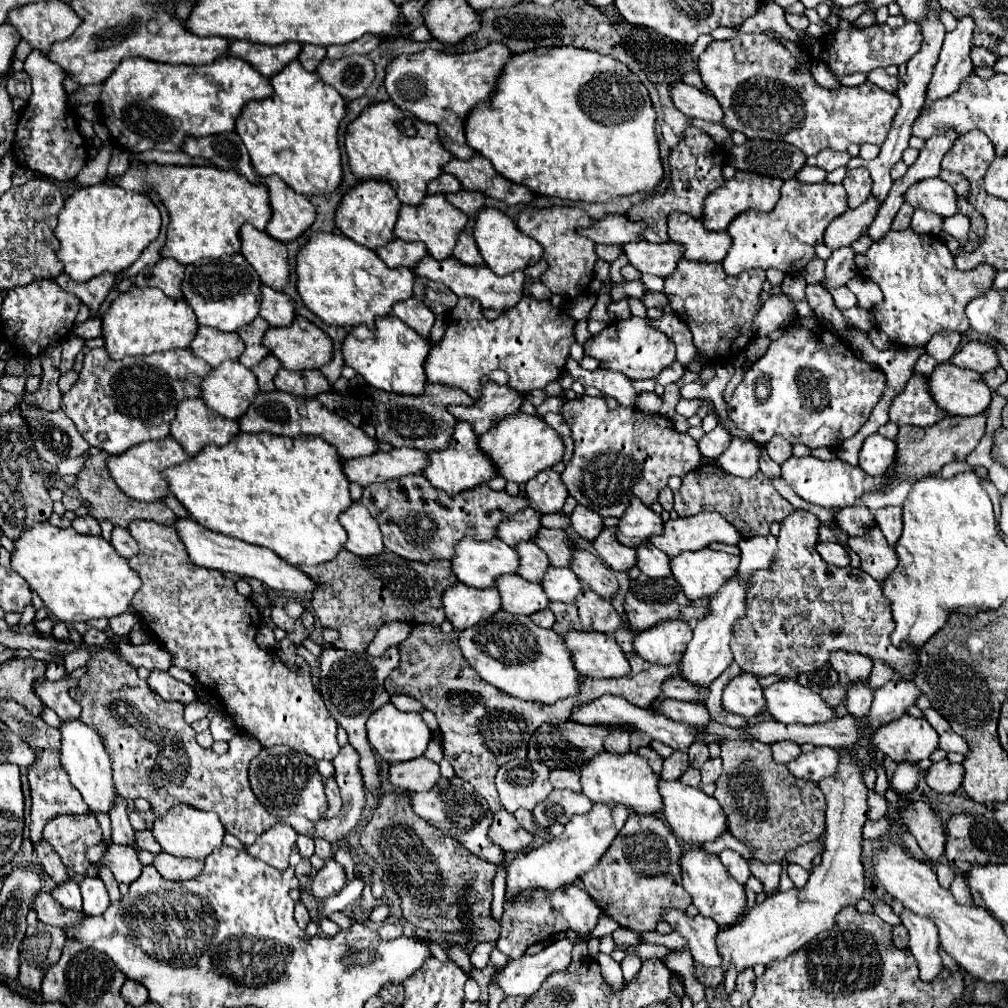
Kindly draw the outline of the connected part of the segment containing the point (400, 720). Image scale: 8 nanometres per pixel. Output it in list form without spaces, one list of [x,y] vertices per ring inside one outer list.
[[[390,702],[384,704],[380,710],[376,710],[370,716],[370,720],[366,722],[366,730],[368,730],[368,740],[374,748],[374,752],[390,764],[392,762],[406,762],[406,760],[422,756],[428,742],[430,742],[430,736],[432,736],[418,712],[400,712]]]

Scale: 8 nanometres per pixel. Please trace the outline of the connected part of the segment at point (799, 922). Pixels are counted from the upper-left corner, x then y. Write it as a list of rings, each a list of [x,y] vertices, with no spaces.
[[[856,680],[854,684],[848,684],[846,688],[846,710],[850,716],[854,716],[858,720],[860,726],[860,742],[852,748],[838,748],[838,756],[840,756],[840,764],[838,764],[838,772],[834,776],[828,776],[826,780],[820,780],[818,786],[826,796],[826,838],[824,838],[824,854],[822,854],[822,862],[818,868],[814,868],[810,872],[810,880],[802,890],[788,890],[788,892],[776,892],[774,896],[768,896],[762,904],[756,904],[750,912],[744,914],[744,918],[730,926],[724,932],[718,932],[718,952],[724,958],[722,968],[700,968],[696,966],[696,976],[704,986],[710,988],[718,988],[720,984],[724,984],[726,978],[726,970],[730,966],[730,962],[734,960],[738,972],[752,968],[756,964],[770,964],[772,960],[782,960],[786,956],[790,956],[792,952],[796,952],[798,948],[802,948],[808,940],[812,940],[814,936],[818,936],[820,932],[832,928],[836,914],[844,908],[844,906],[854,906],[862,894],[864,894],[864,870],[862,870],[862,862],[860,862],[860,854],[862,854],[862,826],[868,820],[868,788],[862,780],[862,772],[866,768],[872,766],[872,750],[868,748],[870,744],[870,724],[868,724],[868,712],[874,700],[874,690],[868,684],[868,680]]]

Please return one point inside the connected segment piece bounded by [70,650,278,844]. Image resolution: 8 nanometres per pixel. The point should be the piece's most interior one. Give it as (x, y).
(155, 756)

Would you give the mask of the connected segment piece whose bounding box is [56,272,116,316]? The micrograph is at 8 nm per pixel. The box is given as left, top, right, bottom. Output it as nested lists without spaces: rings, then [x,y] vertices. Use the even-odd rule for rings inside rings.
[[[108,272],[108,274],[102,274],[102,276],[92,278],[88,282],[74,282],[68,274],[60,274],[56,278],[56,282],[64,290],[76,294],[82,300],[82,304],[86,304],[90,308],[90,316],[96,316],[100,304],[106,300],[108,292],[116,286],[116,276]]]

